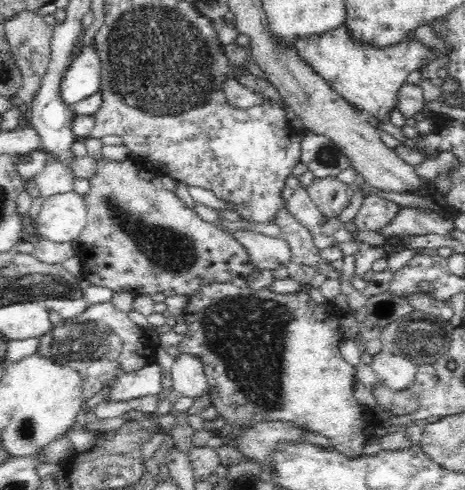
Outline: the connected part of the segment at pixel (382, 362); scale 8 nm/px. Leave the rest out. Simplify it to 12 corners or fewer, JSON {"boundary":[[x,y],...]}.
{"boundary":[[384,350],[370,365],[380,382],[395,391],[410,388],[414,361]]}

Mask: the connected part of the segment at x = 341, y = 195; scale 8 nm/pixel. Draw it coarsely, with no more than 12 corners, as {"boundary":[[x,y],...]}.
{"boundary":[[337,177],[311,178],[309,199],[338,218],[354,190]]}

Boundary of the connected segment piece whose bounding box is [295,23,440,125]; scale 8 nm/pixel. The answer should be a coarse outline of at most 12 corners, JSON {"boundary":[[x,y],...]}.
{"boundary":[[343,23],[295,50],[356,110],[390,124],[405,79],[440,50],[382,49]]}

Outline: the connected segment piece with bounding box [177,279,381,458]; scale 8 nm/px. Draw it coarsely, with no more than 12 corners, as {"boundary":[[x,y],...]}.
{"boundary":[[308,284],[202,287],[180,353],[228,424],[296,424],[356,458],[339,320]]}

